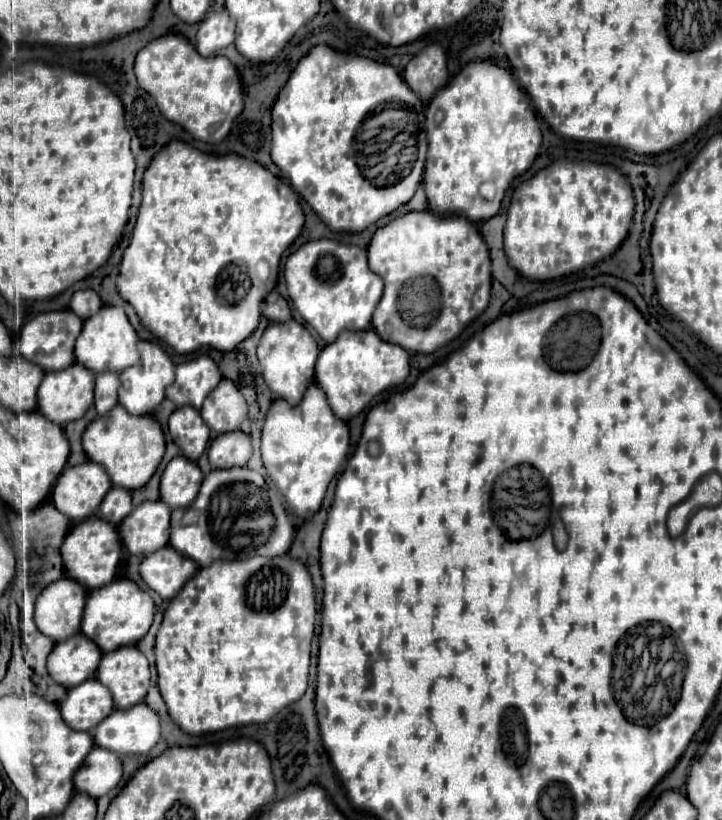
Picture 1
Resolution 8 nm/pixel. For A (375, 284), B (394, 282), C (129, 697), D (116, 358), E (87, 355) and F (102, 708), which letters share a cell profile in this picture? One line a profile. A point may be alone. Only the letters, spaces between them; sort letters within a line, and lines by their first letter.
A
B
C
D E
F

